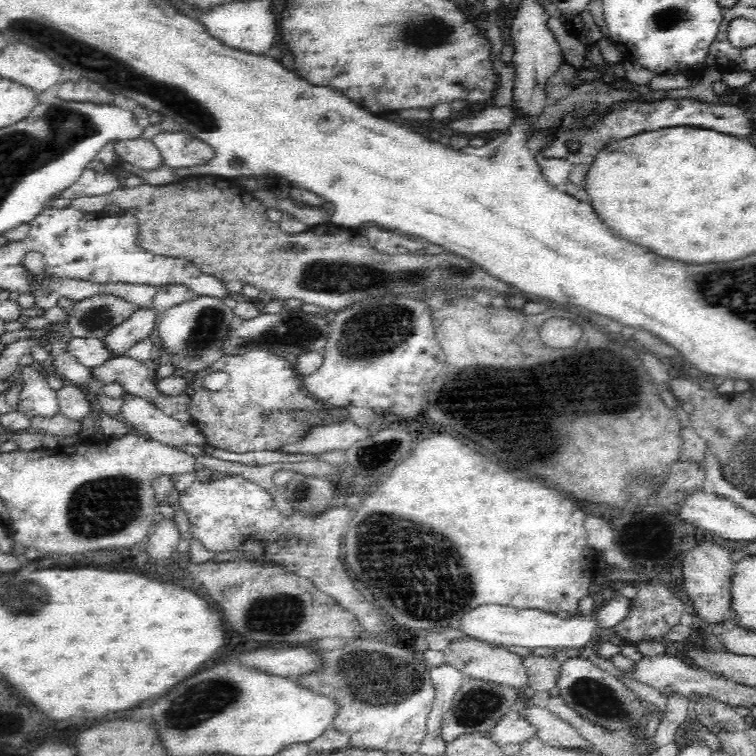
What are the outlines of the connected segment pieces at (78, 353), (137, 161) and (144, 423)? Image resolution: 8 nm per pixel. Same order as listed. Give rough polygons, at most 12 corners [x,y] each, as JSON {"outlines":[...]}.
{"outlines":[[[73,338],[69,354],[98,368],[116,357],[103,339]],[[151,139],[118,140],[116,156],[146,172],[166,165]],[[139,396],[120,416],[166,446],[208,446],[193,421],[182,422]]]}

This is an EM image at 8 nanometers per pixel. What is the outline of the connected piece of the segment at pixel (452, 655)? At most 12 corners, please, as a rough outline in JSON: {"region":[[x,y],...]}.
{"region":[[456,638],[445,662],[469,678],[526,688],[522,656],[500,645]]}

